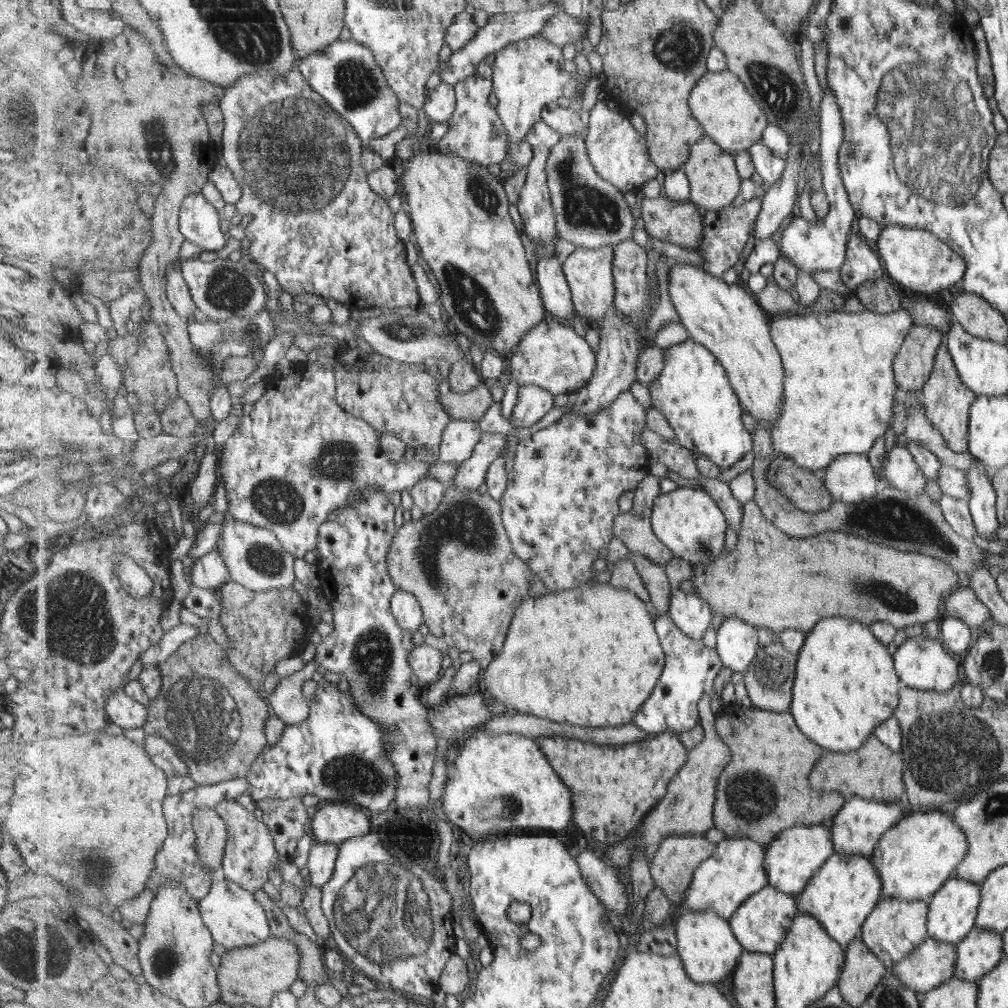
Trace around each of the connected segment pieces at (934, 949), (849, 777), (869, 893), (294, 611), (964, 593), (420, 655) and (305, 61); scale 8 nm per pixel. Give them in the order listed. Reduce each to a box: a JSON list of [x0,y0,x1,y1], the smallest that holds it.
[[889,938,955,1001],[810,736,906,804],[797,853,882,948],[218,580,313,690],[940,586,988,629],[409,644,443,684],[297,38,401,143]]

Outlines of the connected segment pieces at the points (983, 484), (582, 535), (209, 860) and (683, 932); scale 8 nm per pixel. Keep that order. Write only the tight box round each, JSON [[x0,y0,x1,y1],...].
[[964,461,999,539],[499,391,652,592],[194,808,229,875],[675,911,745,984]]

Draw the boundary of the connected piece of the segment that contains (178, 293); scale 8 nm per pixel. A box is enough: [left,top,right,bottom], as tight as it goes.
[166,262,201,320]

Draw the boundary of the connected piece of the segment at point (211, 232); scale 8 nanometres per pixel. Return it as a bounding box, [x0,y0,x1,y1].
[180,193,228,252]

